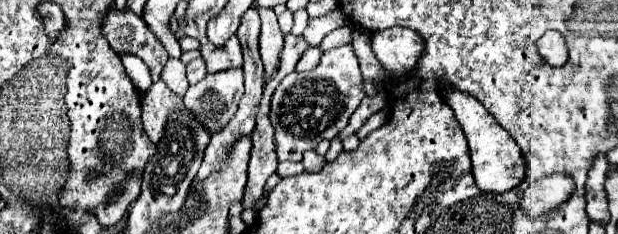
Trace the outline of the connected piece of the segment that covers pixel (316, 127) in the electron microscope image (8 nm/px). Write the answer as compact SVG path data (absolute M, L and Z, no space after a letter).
M343 45L337 49L325 51L321 55L319 65L307 73L293 71L287 77L283 77L283 81L277 85L277 89L271 97L271 115L269 115L271 125L275 129L275 153L279 153L279 163L281 161L301 161L305 151L315 149L319 141L333 139L341 131L347 125L353 111L359 107L361 99L365 97L361 81L363 81L363 77L361 77L359 63L357 63L357 57L355 57L351 45Z

